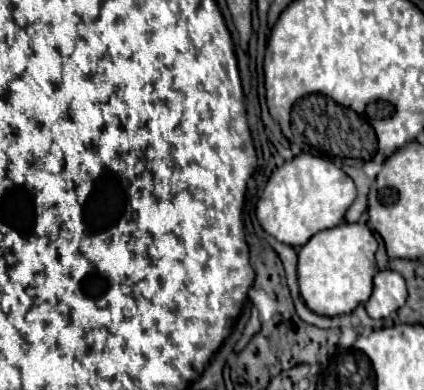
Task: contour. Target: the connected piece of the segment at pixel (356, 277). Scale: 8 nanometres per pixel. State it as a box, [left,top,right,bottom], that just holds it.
[299,222,377,316]

